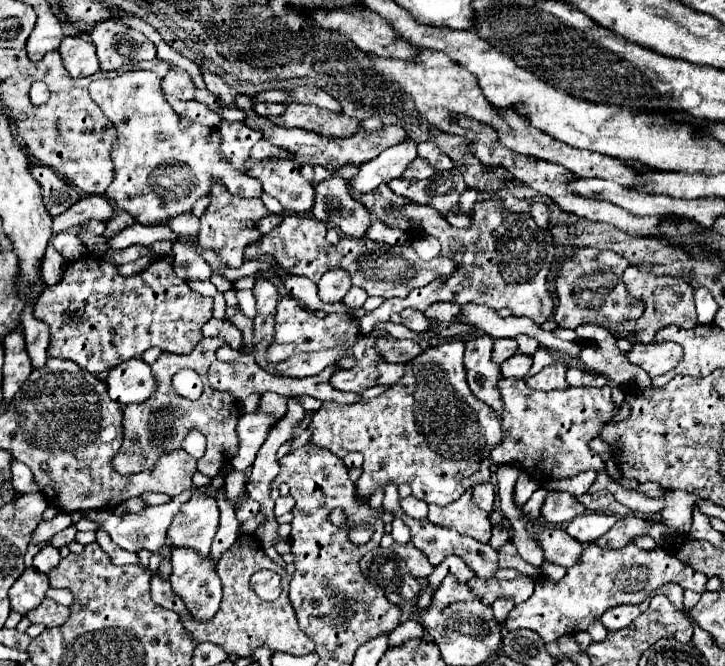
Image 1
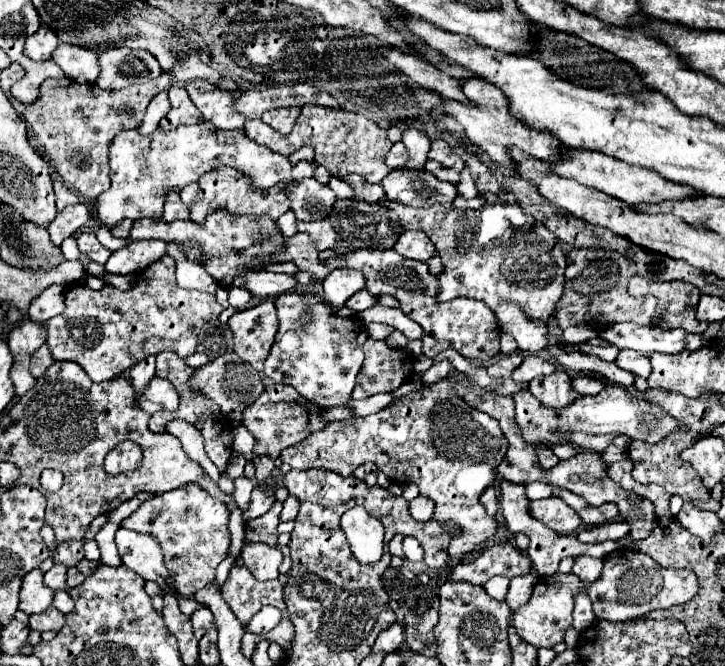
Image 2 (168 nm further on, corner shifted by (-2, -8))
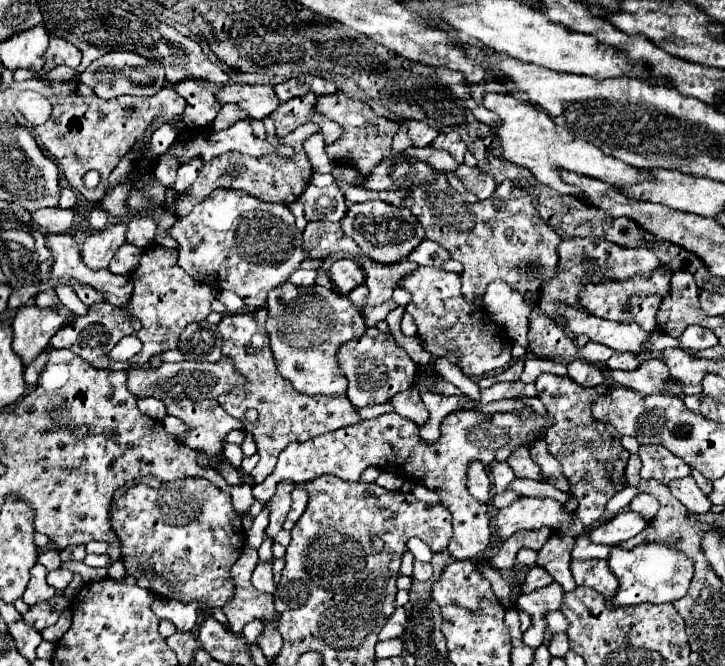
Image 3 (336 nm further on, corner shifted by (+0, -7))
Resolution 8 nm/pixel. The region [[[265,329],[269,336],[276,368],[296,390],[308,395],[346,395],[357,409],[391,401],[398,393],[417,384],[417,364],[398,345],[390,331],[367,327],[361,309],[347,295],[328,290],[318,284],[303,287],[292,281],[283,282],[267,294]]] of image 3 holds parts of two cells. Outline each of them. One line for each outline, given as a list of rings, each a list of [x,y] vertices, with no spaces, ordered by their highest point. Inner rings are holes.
[[[283,282],[267,294],[265,329],[269,336],[276,368],[296,390],[308,395],[345,395],[348,380],[337,363],[337,349],[346,341],[357,340],[367,330],[361,309],[347,295],[318,284],[303,287]]]
[[[367,327],[357,340],[346,341],[337,349],[337,363],[348,380],[345,395],[357,409],[391,401],[398,393],[417,384],[417,364],[398,345],[390,331]]]

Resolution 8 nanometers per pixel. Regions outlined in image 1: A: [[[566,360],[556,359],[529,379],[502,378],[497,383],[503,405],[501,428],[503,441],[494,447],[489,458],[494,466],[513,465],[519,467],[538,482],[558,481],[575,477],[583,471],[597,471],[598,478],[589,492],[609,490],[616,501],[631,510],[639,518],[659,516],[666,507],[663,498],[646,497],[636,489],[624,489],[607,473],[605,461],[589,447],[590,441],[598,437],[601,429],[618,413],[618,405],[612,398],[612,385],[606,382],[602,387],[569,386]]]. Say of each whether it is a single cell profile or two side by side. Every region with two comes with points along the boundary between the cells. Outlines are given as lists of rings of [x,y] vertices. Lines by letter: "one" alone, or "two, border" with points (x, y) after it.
A: two, border (525, 380), (528, 386), (537, 390), (562, 389), (569, 386)

